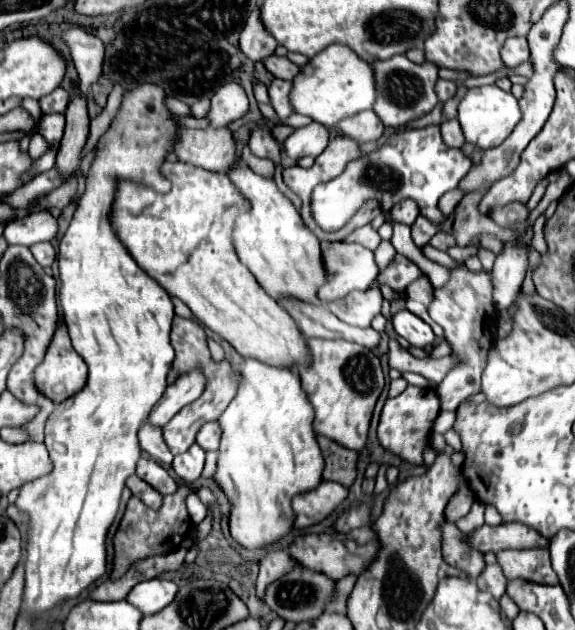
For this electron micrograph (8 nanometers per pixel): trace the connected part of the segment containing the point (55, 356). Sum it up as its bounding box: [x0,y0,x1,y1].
[34,323,86,405]

